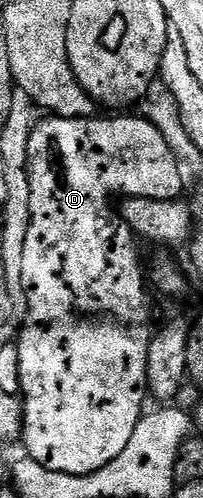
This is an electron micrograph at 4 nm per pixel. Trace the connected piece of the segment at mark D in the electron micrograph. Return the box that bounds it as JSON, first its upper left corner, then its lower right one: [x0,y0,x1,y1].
[18,114,186,476]

